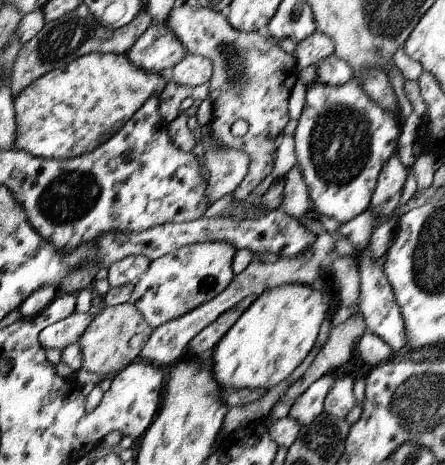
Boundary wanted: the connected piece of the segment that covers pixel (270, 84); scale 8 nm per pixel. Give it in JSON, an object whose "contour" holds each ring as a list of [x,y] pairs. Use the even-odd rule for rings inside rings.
{"contour":[[[194,2],[177,3],[168,14],[164,25],[174,32],[187,53],[204,55],[206,58],[212,59],[214,63],[214,73],[212,74],[209,88],[213,108],[208,126],[214,132],[214,138],[222,146],[242,150],[249,158],[248,172],[244,180],[238,185],[238,188],[232,192],[236,201],[244,201],[258,184],[270,175],[275,165],[276,138],[288,126],[288,96],[290,96],[290,90],[292,90],[294,82],[299,80],[296,58],[282,50],[278,46],[276,38],[262,36],[258,31],[254,30],[248,32],[236,30],[236,28],[232,28],[228,24],[228,19],[220,11],[200,7]],[[241,119],[247,122],[248,131],[243,136],[234,136],[232,126],[234,122]]]}

